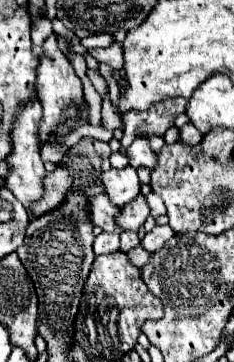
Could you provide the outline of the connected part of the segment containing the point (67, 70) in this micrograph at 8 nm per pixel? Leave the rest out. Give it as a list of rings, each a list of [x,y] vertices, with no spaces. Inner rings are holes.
[[[49,35],[43,43],[43,55],[39,59],[37,67],[37,95],[41,95],[41,105],[43,105],[43,119],[41,119],[41,141],[45,141],[45,133],[51,133],[59,123],[61,123],[61,113],[69,101],[75,101],[77,105],[81,103],[83,97],[83,87],[81,79],[75,75],[75,69],[69,61],[69,57],[59,49],[57,45],[57,35]]]

